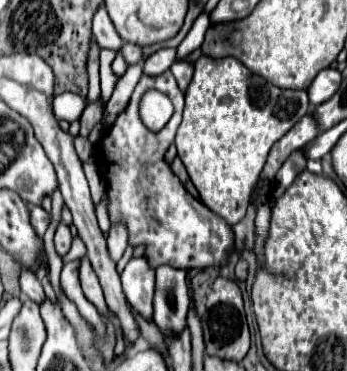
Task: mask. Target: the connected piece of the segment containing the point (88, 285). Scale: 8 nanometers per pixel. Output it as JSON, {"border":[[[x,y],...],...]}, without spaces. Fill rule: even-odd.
{"border":[[[81,257],[79,263],[81,263],[81,265],[79,265],[79,281],[81,281],[81,287],[83,287],[85,297],[89,297],[91,303],[99,309],[99,313],[109,319],[109,309],[105,307],[105,297],[103,297],[99,279],[97,279],[97,275],[95,275],[93,269],[91,269],[89,259],[87,259],[87,257]]]}

